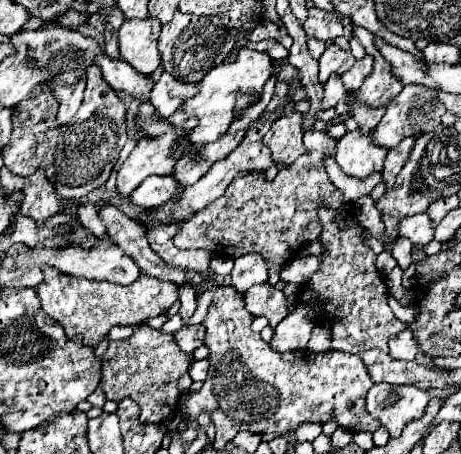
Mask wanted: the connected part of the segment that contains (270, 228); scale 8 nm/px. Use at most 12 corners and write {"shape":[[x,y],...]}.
{"shape":[[338,141],[310,153],[266,181],[236,175],[178,229],[180,249],[282,267],[320,236],[318,207],[346,209],[324,159]]}

